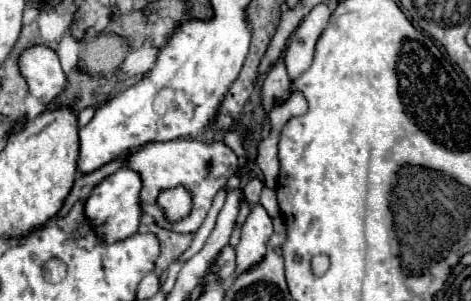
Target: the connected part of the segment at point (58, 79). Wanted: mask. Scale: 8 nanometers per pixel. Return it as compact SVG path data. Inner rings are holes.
M43 44L29 46L21 52L19 70L21 76L27 80L29 94L33 94L43 104L55 100L67 84L67 76L59 64L55 50Z

